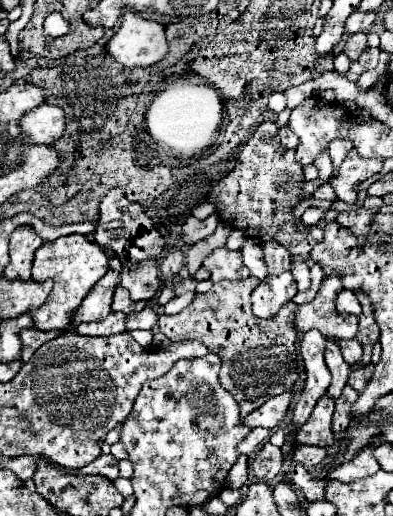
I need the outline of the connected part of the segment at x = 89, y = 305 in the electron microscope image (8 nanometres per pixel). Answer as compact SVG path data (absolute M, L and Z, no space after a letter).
M110 256L110 266L108 274L98 280L98 286L90 290L90 294L84 298L82 306L78 308L78 314L74 314L74 326L78 322L90 322L90 320L102 320L106 314L110 314L110 304L112 304L112 294L114 288L118 286L118 278L122 272L122 262L114 256Z

